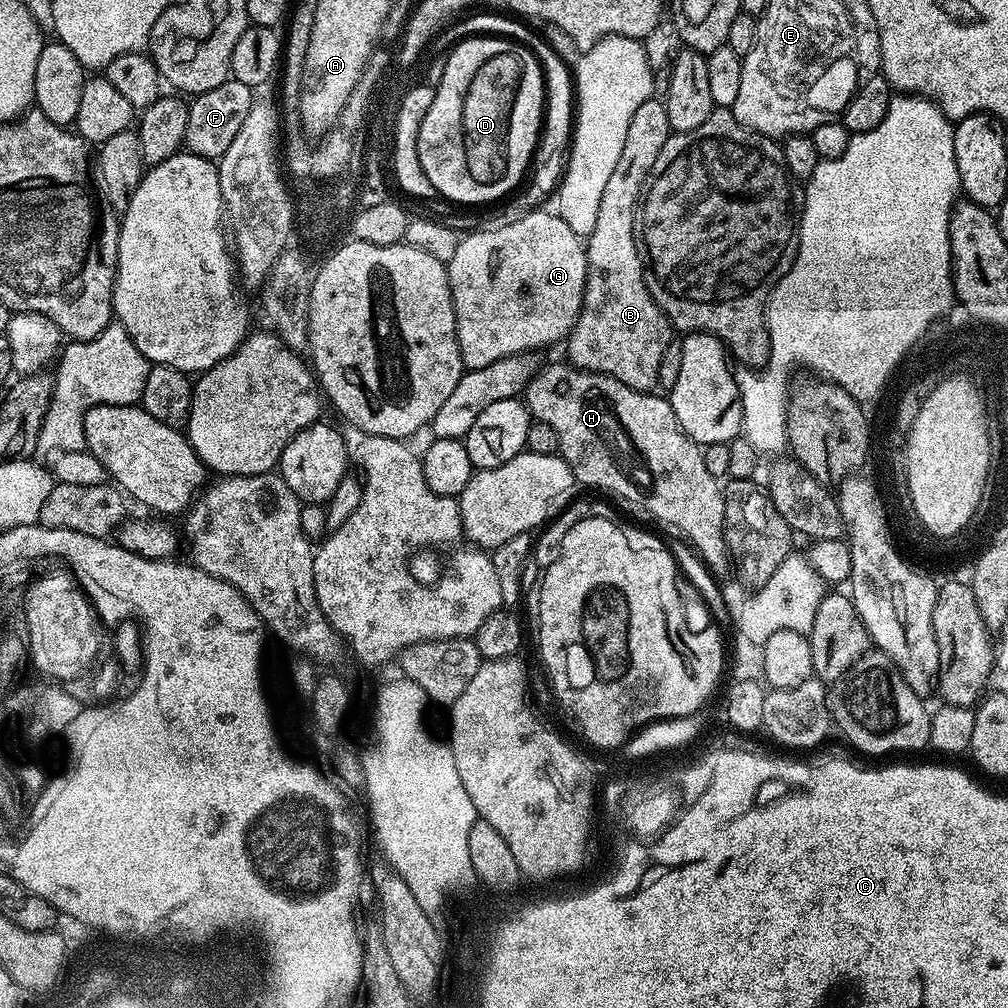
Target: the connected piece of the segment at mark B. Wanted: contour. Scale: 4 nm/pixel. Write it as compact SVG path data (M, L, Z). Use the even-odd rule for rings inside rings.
M663 99L647 100L634 110L622 154L618 154L618 162L602 190L602 202L598 202L598 222L594 222L594 230L586 237L588 273L584 301L566 337L567 359L577 369L618 378L618 382L639 392L655 389L664 364L664 351L674 335L668 317L654 302L652 289L644 280L646 264L638 243L637 224L644 184L654 158L658 158L672 133Z

